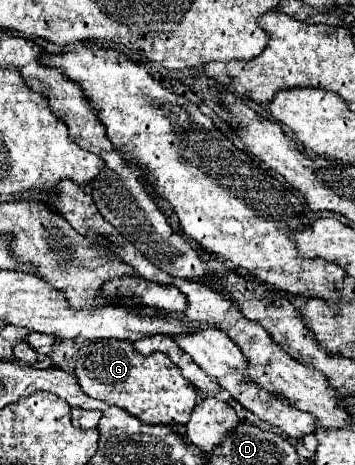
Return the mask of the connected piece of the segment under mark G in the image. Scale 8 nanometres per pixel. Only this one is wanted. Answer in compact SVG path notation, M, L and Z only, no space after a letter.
M101 339L101 341L85 345L83 349L79 349L79 355L77 355L75 377L81 385L81 389L85 391L85 395L89 395L93 399L101 399L109 405L121 407L121 409L129 411L131 415L135 415L139 421L149 423L149 425L185 425L191 417L191 411L197 405L195 385L189 385L189 381L185 381L185 377L181 377L181 371L173 365L173 361L169 361L169 357L165 357L165 353L153 353L149 357L139 355L133 349L131 341Z

